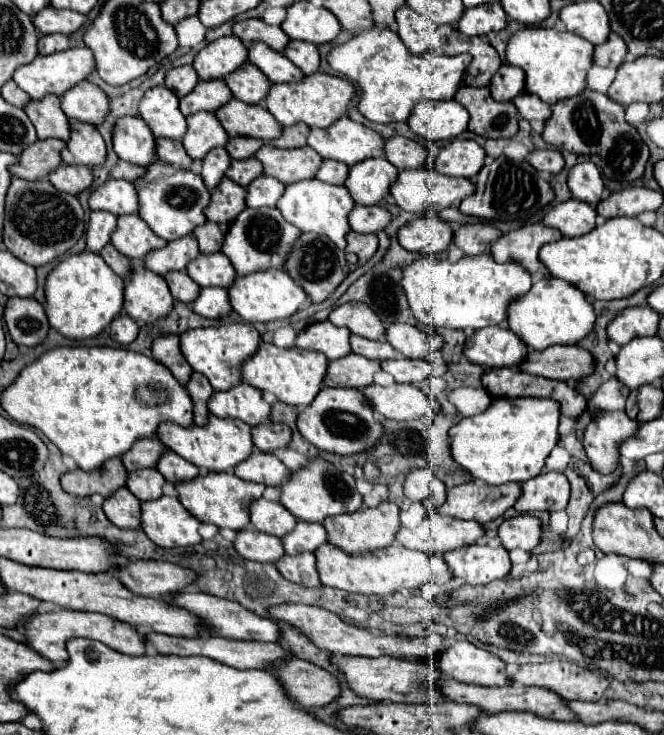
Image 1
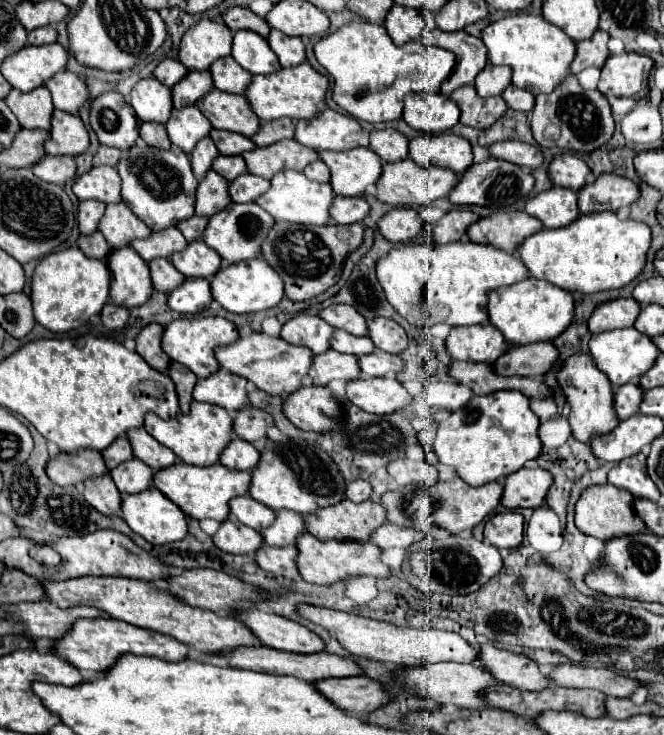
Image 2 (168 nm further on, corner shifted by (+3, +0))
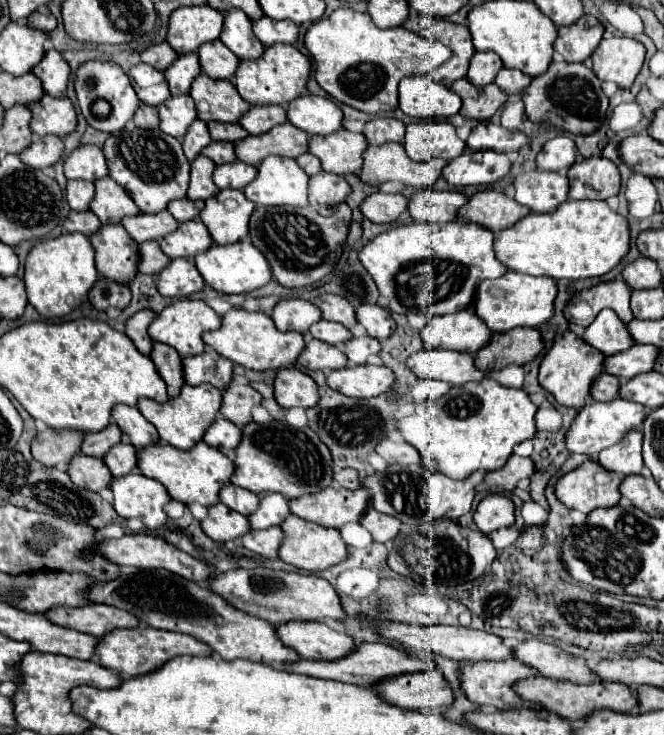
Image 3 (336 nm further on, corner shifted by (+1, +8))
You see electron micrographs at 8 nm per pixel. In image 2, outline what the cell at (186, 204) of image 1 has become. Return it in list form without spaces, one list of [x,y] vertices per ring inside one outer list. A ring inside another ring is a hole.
[[[134,145],[132,149],[122,153],[116,171],[122,177],[122,201],[152,231],[176,227],[180,221],[186,221],[194,215],[198,179],[192,175],[190,159],[184,151],[176,147],[170,151],[160,151],[148,145]]]

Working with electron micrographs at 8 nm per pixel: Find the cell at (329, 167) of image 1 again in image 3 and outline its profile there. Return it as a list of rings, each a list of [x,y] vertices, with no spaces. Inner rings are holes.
[[[310,153],[300,155],[296,161],[298,161],[298,165],[300,165],[308,175],[316,175],[316,173],[320,173],[320,171],[322,171],[320,161],[318,161],[314,155],[310,155]]]

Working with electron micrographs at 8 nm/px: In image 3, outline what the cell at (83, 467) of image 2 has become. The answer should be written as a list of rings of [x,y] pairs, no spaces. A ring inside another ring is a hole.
[[[46,427],[32,439],[32,455],[46,467],[66,469],[70,459],[80,453],[82,431],[54,431]]]

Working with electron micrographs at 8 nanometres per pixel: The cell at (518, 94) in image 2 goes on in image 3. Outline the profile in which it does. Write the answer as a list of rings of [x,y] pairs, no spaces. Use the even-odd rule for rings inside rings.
[[[502,67],[502,69],[498,71],[494,83],[496,83],[504,93],[508,93],[508,95],[512,95],[512,93],[522,95],[524,89],[530,85],[530,81],[532,81],[532,77],[522,75],[522,71],[514,71],[514,69]]]

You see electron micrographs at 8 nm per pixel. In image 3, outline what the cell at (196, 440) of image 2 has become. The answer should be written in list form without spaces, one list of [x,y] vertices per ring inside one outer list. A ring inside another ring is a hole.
[[[202,383],[198,387],[182,385],[178,399],[168,399],[166,403],[156,403],[152,399],[138,399],[138,411],[158,429],[160,439],[176,449],[190,449],[198,441],[202,441],[202,435],[216,419],[220,405],[222,405],[222,391],[210,387],[210,383]]]

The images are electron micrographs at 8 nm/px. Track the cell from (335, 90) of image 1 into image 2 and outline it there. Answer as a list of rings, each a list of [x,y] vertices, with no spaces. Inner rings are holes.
[[[302,63],[298,67],[280,69],[278,73],[272,75],[256,75],[248,85],[244,97],[250,101],[254,113],[262,121],[272,121],[282,117],[314,119],[314,115],[318,115],[320,109],[324,107],[328,89],[330,89],[330,81],[324,75],[320,75],[316,69],[312,69],[310,63]]]

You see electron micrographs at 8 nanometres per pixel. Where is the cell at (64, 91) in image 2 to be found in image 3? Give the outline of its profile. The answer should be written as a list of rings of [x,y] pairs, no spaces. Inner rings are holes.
[[[48,49],[46,55],[42,57],[42,63],[38,63],[38,67],[34,67],[32,73],[42,81],[44,93],[54,97],[64,97],[70,77],[70,67],[56,49]]]

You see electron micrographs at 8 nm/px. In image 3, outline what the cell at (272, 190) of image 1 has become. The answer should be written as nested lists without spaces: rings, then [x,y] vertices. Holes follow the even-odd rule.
[[[234,161],[234,163],[226,163],[226,165],[218,165],[214,169],[214,183],[218,189],[244,189],[256,175],[256,167],[246,165],[242,161]]]

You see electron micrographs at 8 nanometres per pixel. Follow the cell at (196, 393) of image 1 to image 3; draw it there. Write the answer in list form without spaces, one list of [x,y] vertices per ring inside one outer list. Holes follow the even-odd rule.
[[[154,343],[150,359],[154,361],[158,375],[164,379],[168,387],[168,397],[176,397],[180,393],[180,387],[184,385],[182,357],[178,355],[178,351],[174,351],[174,347],[170,345]]]

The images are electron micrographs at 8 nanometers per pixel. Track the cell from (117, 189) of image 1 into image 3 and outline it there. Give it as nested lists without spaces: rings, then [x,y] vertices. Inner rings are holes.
[[[78,145],[64,159],[64,175],[66,179],[86,179],[86,181],[106,177],[108,167],[102,149],[96,145]]]

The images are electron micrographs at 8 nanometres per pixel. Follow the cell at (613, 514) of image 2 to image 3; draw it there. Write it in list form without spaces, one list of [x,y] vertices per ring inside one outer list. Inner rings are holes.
[[[586,459],[556,481],[554,493],[566,507],[588,513],[596,507],[616,505],[620,481],[622,475],[606,471],[596,459]]]

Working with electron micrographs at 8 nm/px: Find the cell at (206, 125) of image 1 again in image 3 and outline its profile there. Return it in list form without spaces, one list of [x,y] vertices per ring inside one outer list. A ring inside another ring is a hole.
[[[178,95],[166,99],[166,103],[158,105],[160,129],[176,139],[182,139],[188,125],[196,119],[196,107],[190,95]]]

